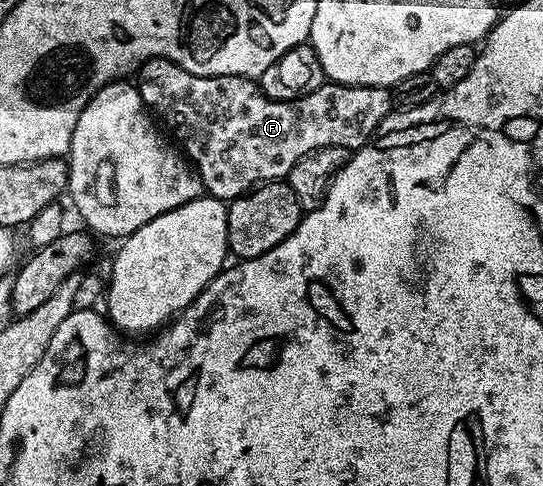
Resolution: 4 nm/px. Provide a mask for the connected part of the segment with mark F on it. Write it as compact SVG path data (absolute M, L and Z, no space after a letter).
M148 59L138 68L138 75L137 86L148 111L157 116L158 122L170 132L173 139L175 134L174 142L201 177L204 192L212 199L224 201L246 195L258 184L286 180L293 165L317 149L344 147L349 153L358 151L371 140L381 121L385 121L385 117L393 110L392 92L385 87L323 81L304 91L298 99L277 101L268 97L254 79L240 75L194 75L176 63L170 63L168 59Z

